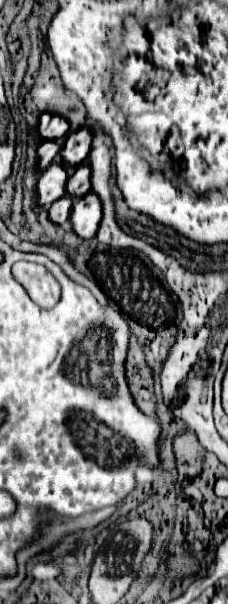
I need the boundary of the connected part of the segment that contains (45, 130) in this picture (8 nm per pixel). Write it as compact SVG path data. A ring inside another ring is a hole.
M43 113L39 119L41 139L61 139L69 133L69 121L57 113Z

